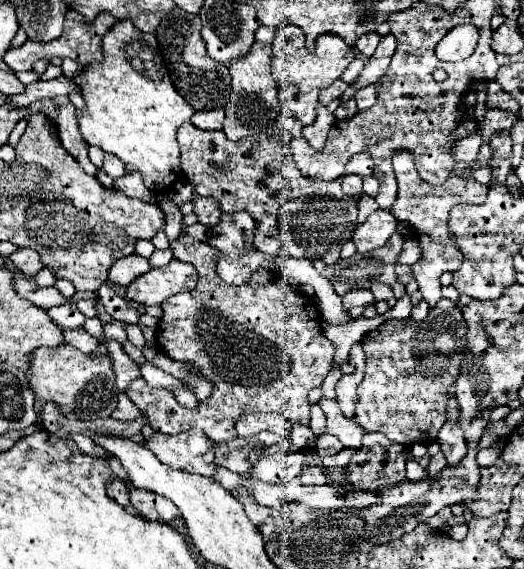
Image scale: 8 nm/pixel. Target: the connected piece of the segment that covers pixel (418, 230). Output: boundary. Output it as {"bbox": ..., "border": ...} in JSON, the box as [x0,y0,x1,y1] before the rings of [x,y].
{"bbox":[389,150,489,306],"border":[[[409,150],[393,156],[393,170],[395,170],[395,176],[399,182],[399,192],[397,192],[397,200],[393,202],[389,212],[397,218],[397,222],[407,222],[409,226],[413,226],[413,230],[417,234],[421,258],[413,264],[413,278],[417,280],[419,290],[421,290],[423,298],[429,302],[429,306],[435,306],[443,298],[441,282],[439,282],[441,274],[455,272],[455,270],[459,270],[459,264],[461,264],[459,250],[453,244],[453,238],[449,236],[449,228],[447,228],[449,210],[461,202],[469,202],[469,204],[485,202],[489,185],[453,176],[441,186],[431,186],[421,180],[421,176],[417,174],[417,170],[413,166],[415,164],[413,164],[413,156]]]}

